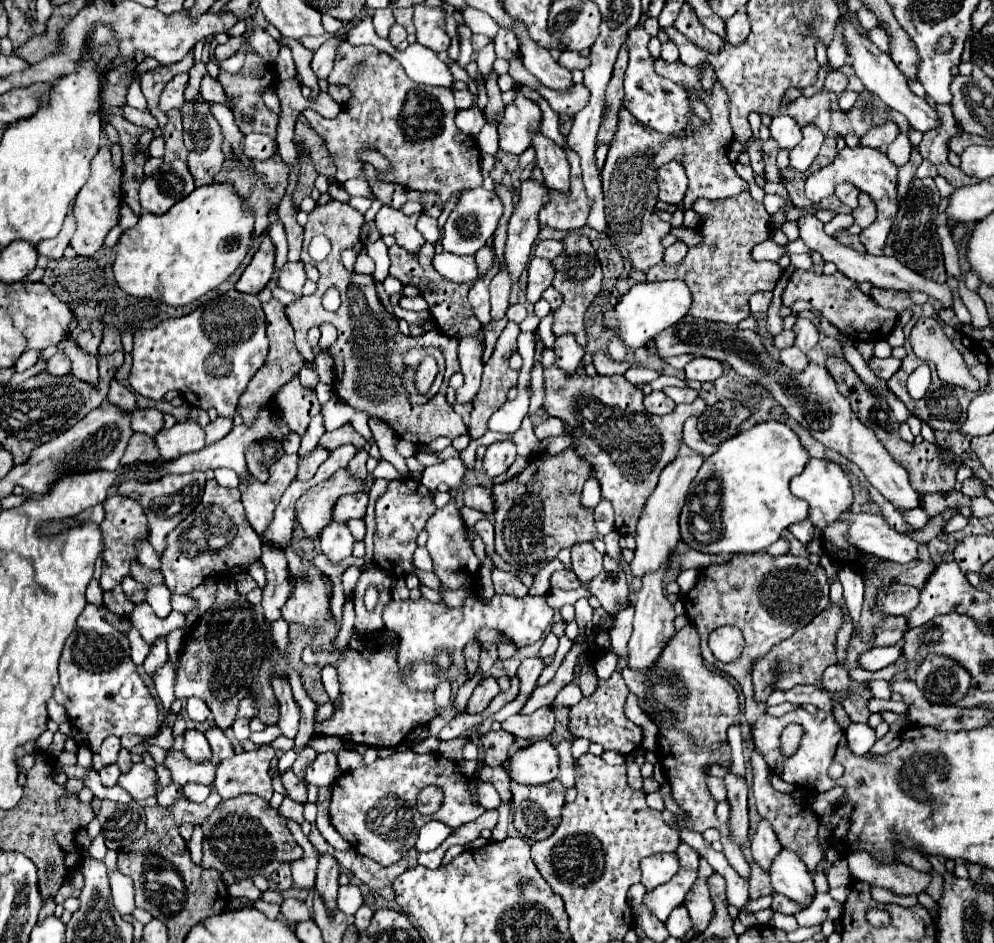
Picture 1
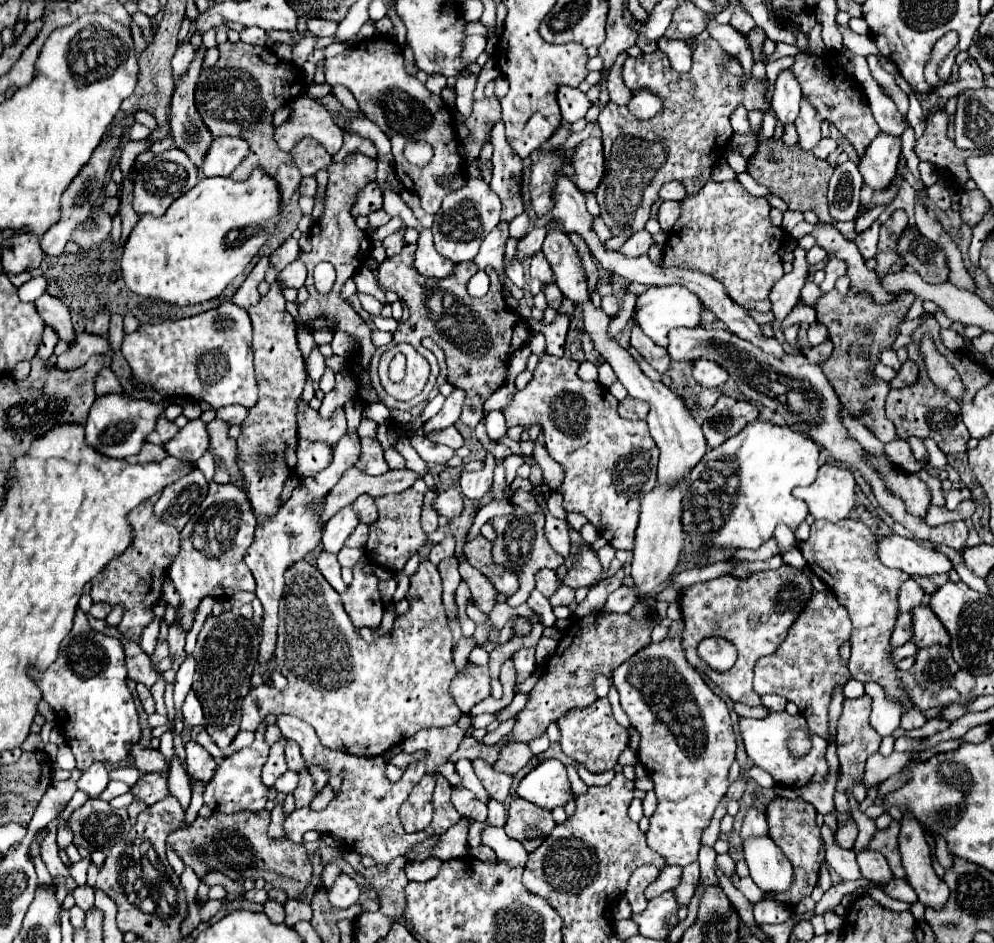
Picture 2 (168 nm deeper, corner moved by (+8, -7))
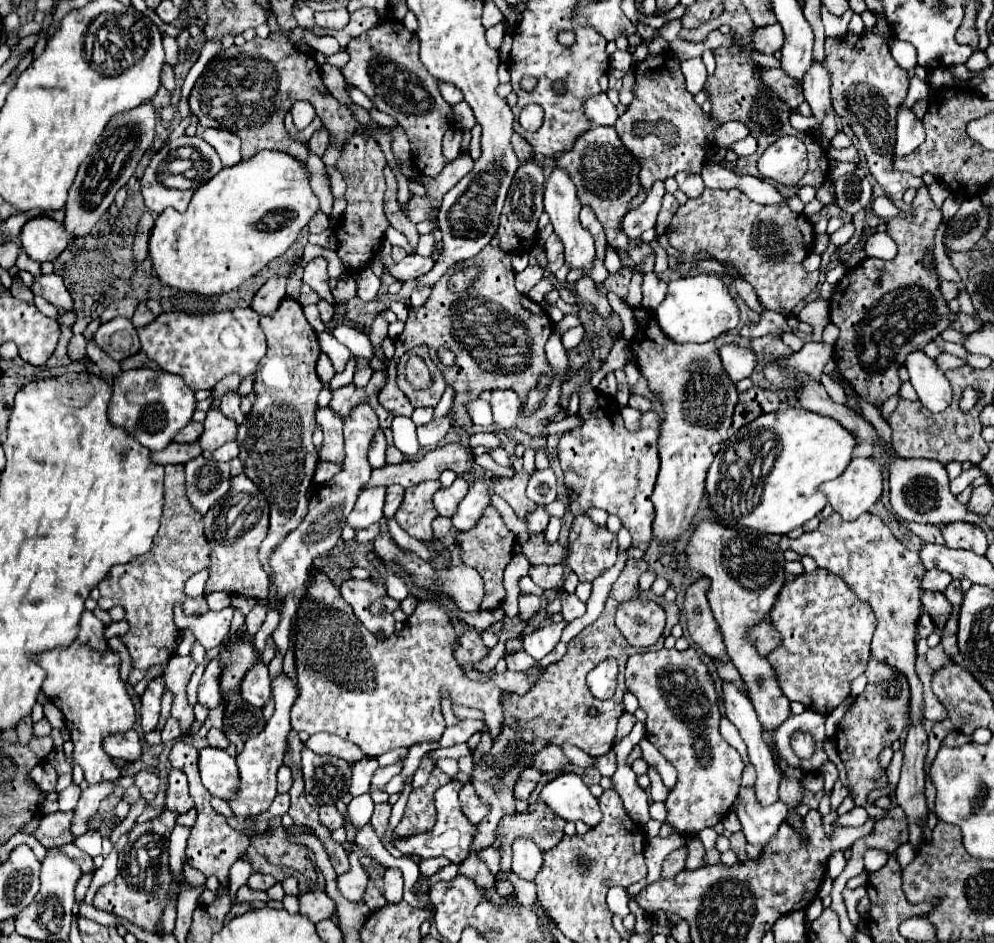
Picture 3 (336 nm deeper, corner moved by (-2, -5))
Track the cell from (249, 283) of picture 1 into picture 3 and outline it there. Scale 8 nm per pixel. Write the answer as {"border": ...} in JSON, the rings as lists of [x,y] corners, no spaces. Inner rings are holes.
{"border":[[[274,275],[256,291],[252,299],[252,309],[258,311],[260,315],[268,315],[280,305],[284,295],[286,295],[286,277]]]}

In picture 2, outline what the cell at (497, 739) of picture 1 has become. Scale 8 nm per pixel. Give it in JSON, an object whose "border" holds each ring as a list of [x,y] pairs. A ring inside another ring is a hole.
{"border":[[[508,743],[502,749],[502,753],[500,753],[494,769],[500,771],[500,773],[512,773],[514,775],[522,767],[526,767],[532,757],[534,757],[534,753],[530,751],[528,743]]]}

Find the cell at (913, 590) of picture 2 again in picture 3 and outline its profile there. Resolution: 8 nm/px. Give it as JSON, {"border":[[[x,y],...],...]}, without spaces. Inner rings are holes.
{"border":[[[930,569],[930,571],[926,571],[926,575],[922,577],[920,587],[922,587],[924,591],[944,591],[950,581],[952,581],[950,573],[942,573],[940,569]]]}

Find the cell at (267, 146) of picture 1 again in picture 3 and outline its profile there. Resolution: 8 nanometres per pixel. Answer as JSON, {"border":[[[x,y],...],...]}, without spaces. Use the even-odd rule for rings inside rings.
{"border":[[[204,129],[202,139],[216,149],[224,167],[234,167],[242,161],[242,157],[240,157],[240,139],[234,137],[234,133],[222,131],[222,129]]]}

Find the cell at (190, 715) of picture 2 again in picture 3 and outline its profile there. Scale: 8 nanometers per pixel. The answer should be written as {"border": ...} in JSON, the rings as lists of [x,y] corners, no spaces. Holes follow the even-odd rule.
{"border":[[[214,657],[208,663],[208,667],[206,667],[204,675],[202,675],[200,687],[198,687],[198,703],[204,705],[206,709],[214,709],[222,701],[220,687],[218,687],[218,677],[220,677],[220,659]]]}

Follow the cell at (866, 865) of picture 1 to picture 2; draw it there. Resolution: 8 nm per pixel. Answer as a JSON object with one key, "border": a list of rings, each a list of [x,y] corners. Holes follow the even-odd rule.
{"border":[[[860,851],[858,865],[860,865],[864,879],[868,879],[868,881],[888,883],[892,879],[892,871],[890,871],[884,855],[880,855],[876,851]]]}

